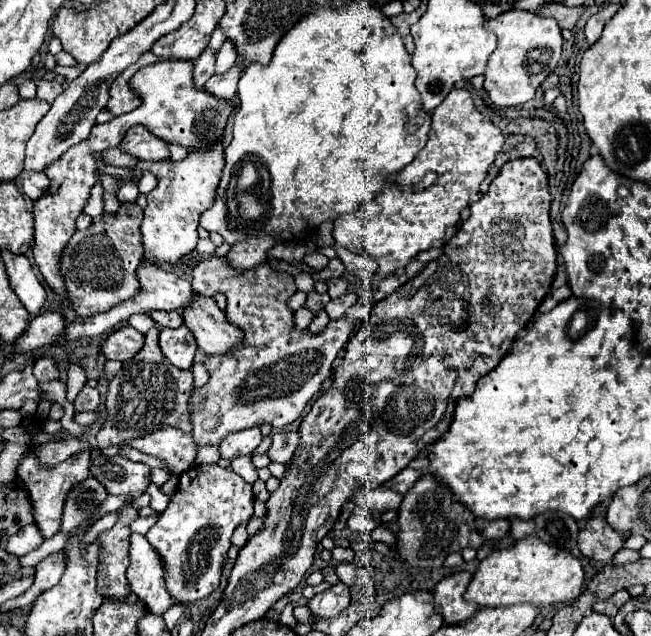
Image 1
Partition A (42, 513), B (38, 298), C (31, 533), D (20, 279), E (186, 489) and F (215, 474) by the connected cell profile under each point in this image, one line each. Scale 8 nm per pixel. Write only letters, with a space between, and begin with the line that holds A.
A
B D
C
E F

